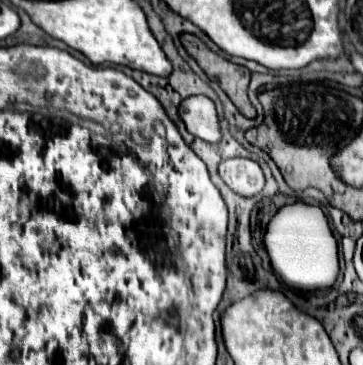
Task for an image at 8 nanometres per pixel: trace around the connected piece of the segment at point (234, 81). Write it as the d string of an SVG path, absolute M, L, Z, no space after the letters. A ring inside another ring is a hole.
M184 33L182 37L184 49L196 59L196 63L206 71L206 75L216 81L224 93L232 99L232 103L248 117L256 117L256 109L248 99L248 85L250 85L250 71L242 65L236 65L216 53L212 53L196 35Z

